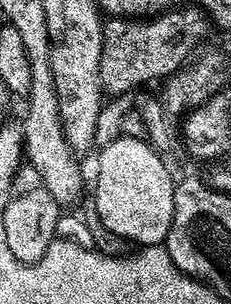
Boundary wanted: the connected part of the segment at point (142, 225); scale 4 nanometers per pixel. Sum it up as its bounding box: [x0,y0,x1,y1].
[93,135,176,245]

